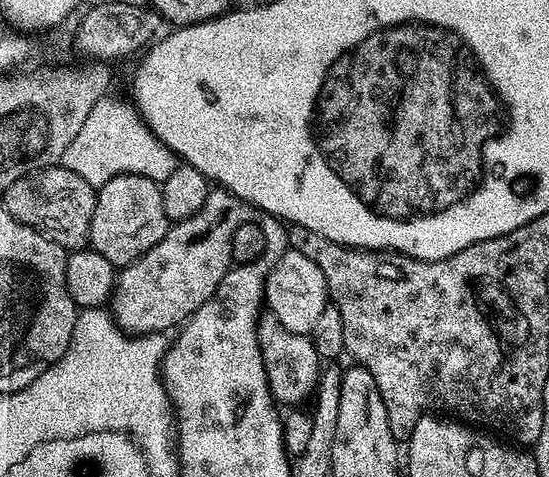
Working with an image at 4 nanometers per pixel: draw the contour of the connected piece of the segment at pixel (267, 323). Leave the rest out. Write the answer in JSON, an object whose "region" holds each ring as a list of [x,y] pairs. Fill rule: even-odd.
{"region":[[[270,311],[262,315],[257,325],[257,337],[263,354],[263,366],[267,370],[267,382],[269,389],[273,392],[274,401],[282,405],[283,403],[301,404],[305,399],[308,401],[316,393],[317,382],[323,371],[323,361],[318,356],[312,339],[287,330],[287,326],[283,326],[283,322],[279,322],[279,318],[275,318],[275,314]]]}

